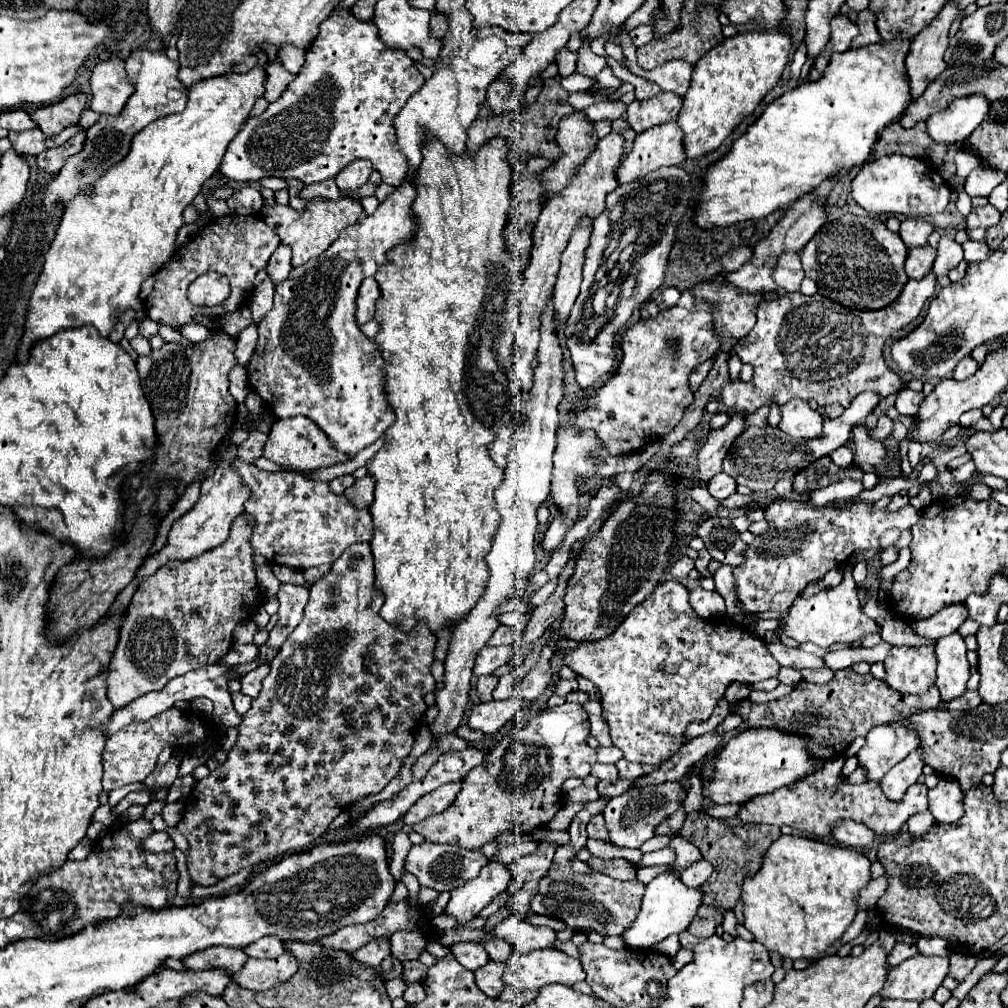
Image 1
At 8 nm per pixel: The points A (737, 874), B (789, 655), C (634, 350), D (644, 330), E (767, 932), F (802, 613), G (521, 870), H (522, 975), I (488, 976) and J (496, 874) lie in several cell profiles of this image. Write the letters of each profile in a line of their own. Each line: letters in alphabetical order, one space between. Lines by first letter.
A
B
C D
E
F
G
H
I
J

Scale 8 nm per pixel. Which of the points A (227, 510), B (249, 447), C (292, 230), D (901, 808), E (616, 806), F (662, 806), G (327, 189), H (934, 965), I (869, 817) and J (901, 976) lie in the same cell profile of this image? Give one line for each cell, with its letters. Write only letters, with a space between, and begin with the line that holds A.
A
B
C
D I
E F
G
H J

